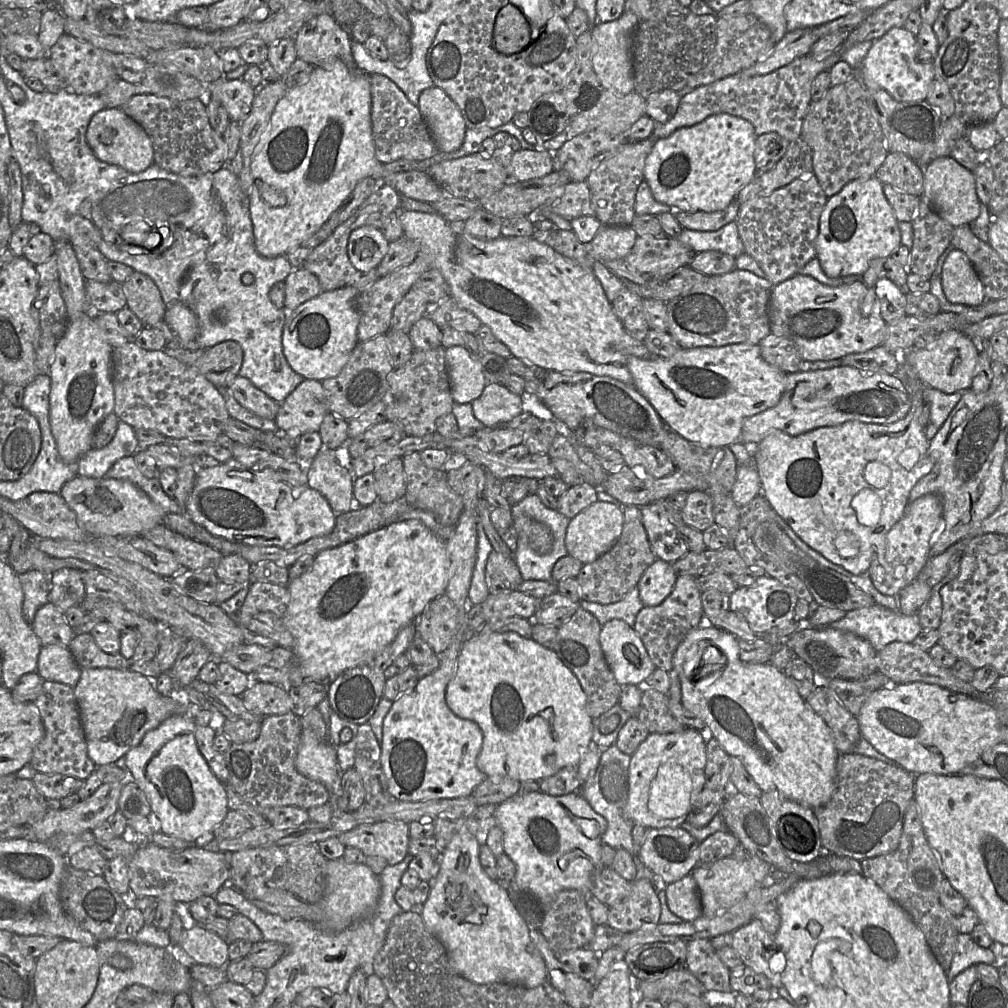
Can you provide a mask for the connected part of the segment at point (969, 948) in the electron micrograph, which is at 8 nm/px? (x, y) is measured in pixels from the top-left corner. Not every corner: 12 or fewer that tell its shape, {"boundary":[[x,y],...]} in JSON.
{"boundary":[[958,934],[947,979],[969,966],[994,966],[991,949],[973,942],[970,934]]}

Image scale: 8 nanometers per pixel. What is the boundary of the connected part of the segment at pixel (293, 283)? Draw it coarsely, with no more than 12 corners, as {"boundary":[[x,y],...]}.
{"boundary":[[304,268],[285,279],[284,310],[318,296],[317,277]]}

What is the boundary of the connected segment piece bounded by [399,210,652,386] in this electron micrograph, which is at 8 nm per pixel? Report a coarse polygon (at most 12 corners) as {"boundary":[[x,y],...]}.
{"boundary":[[399,212],[449,296],[512,356],[631,386],[592,267],[532,237]]}

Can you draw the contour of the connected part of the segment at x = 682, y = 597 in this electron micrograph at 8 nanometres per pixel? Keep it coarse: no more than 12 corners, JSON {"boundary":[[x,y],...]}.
{"boundary":[[679,575],[658,606],[633,629],[657,668],[704,616],[697,578]]}

